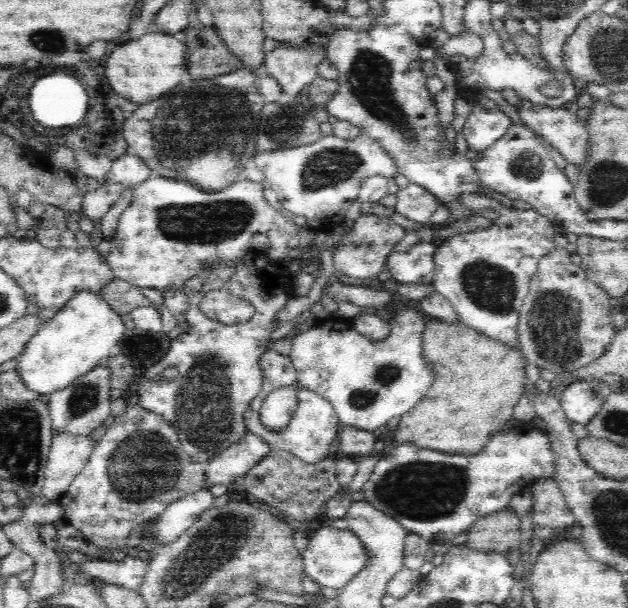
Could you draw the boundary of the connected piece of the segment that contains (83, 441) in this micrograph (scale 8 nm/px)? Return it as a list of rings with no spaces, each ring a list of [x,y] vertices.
[[[54,434],[51,440],[41,494],[48,501],[57,502],[88,463],[96,438],[91,435]]]

